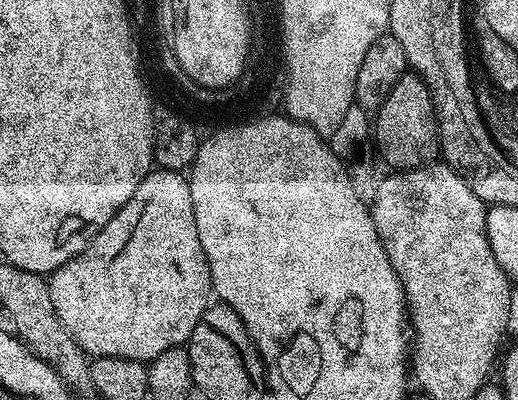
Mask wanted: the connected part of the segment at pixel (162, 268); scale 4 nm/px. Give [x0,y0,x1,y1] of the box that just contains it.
[48,170,214,361]

